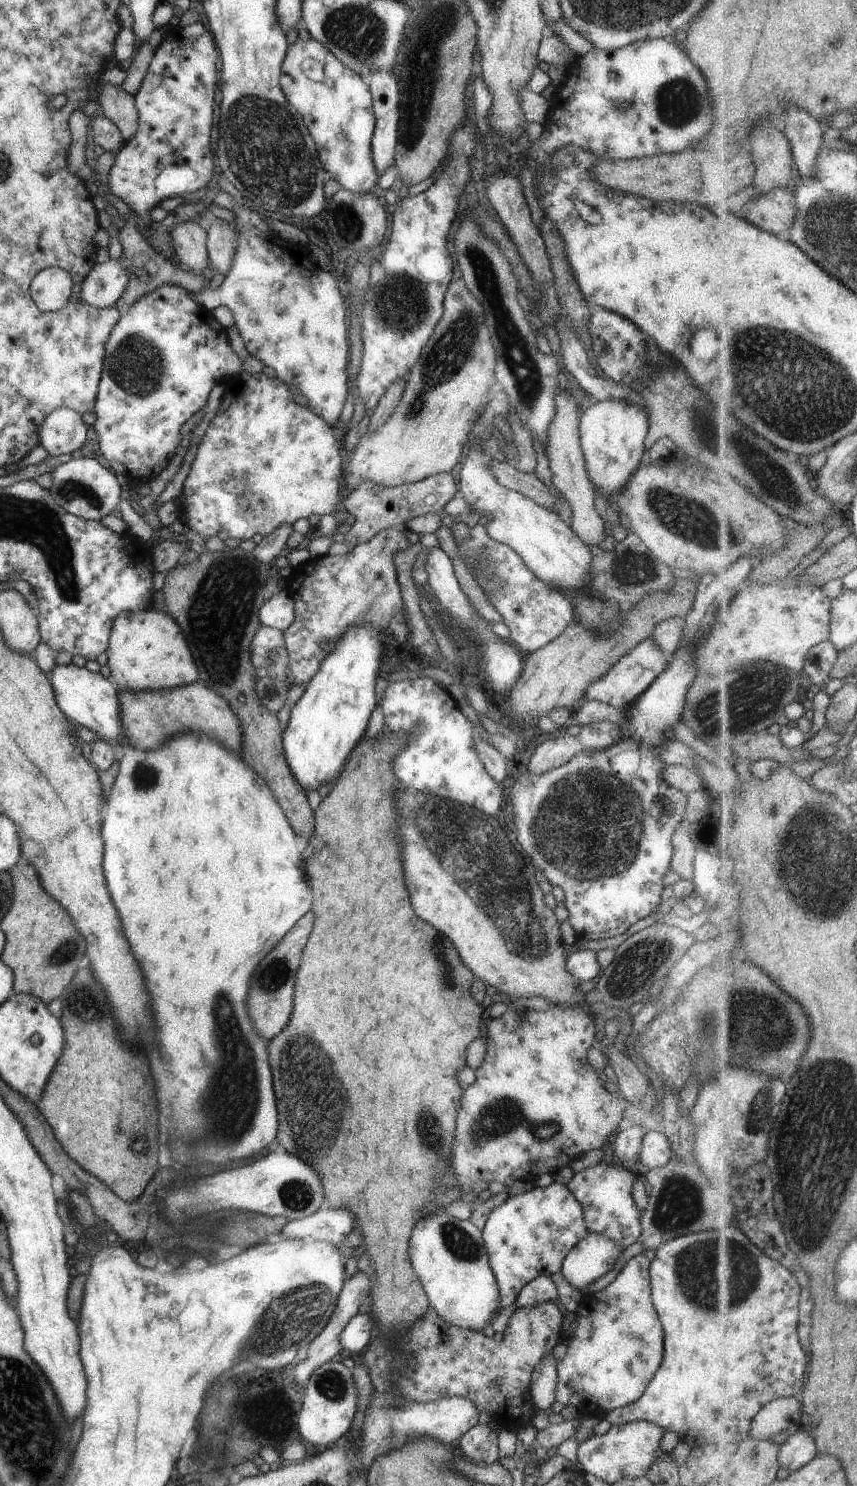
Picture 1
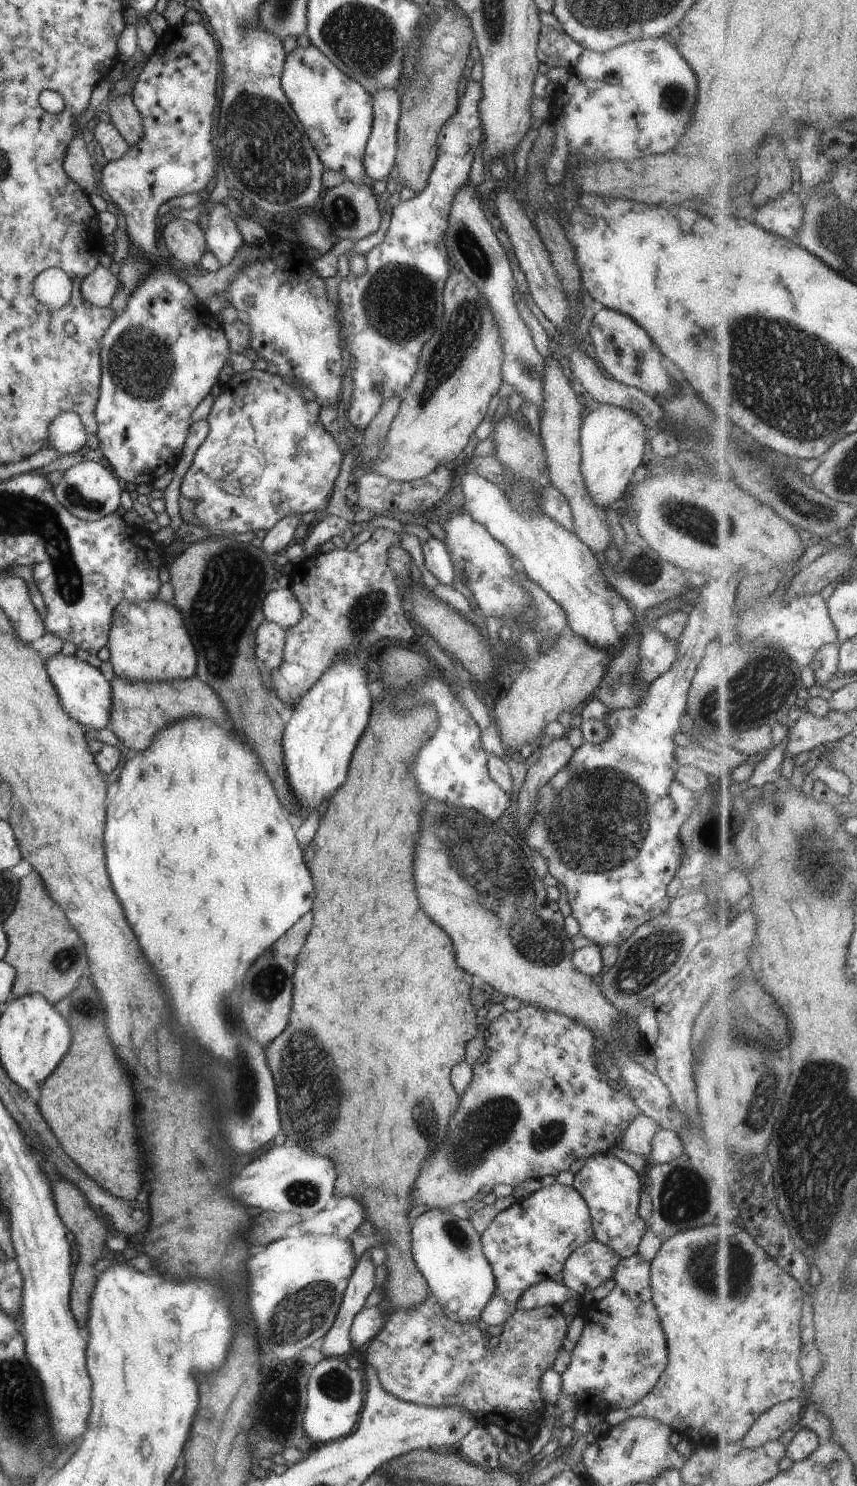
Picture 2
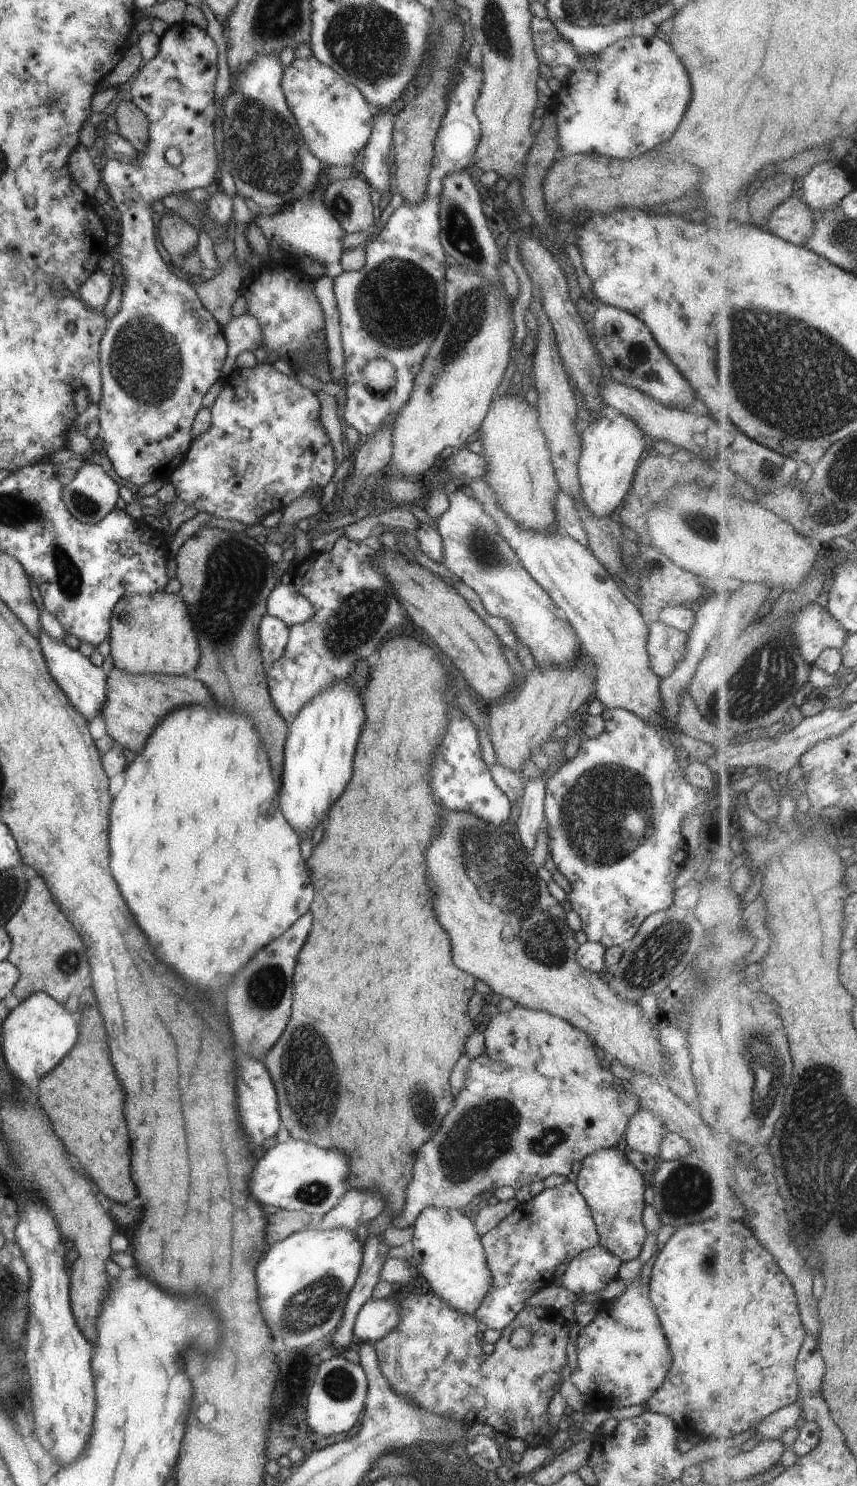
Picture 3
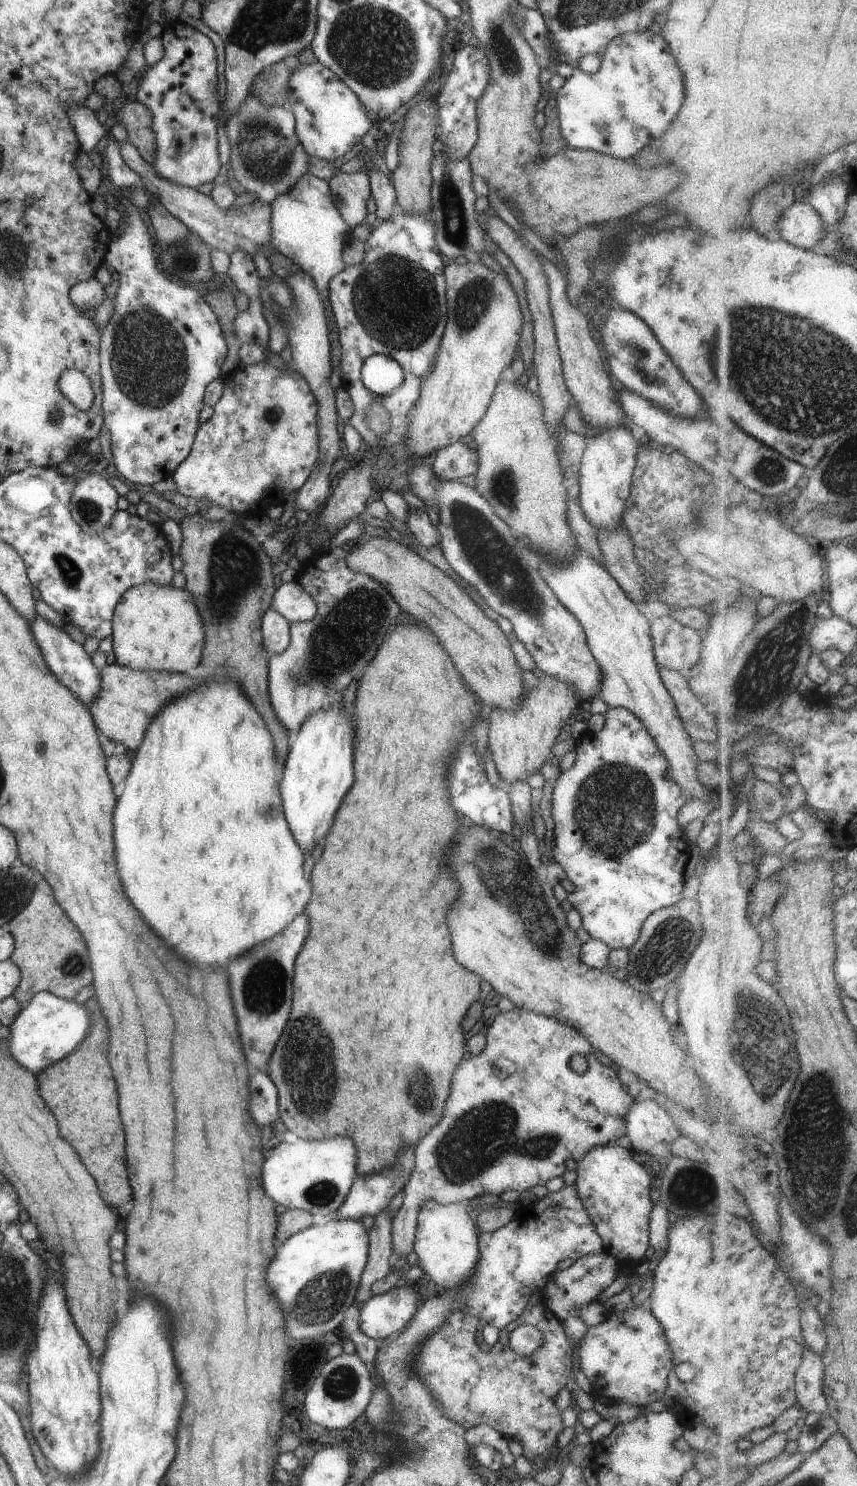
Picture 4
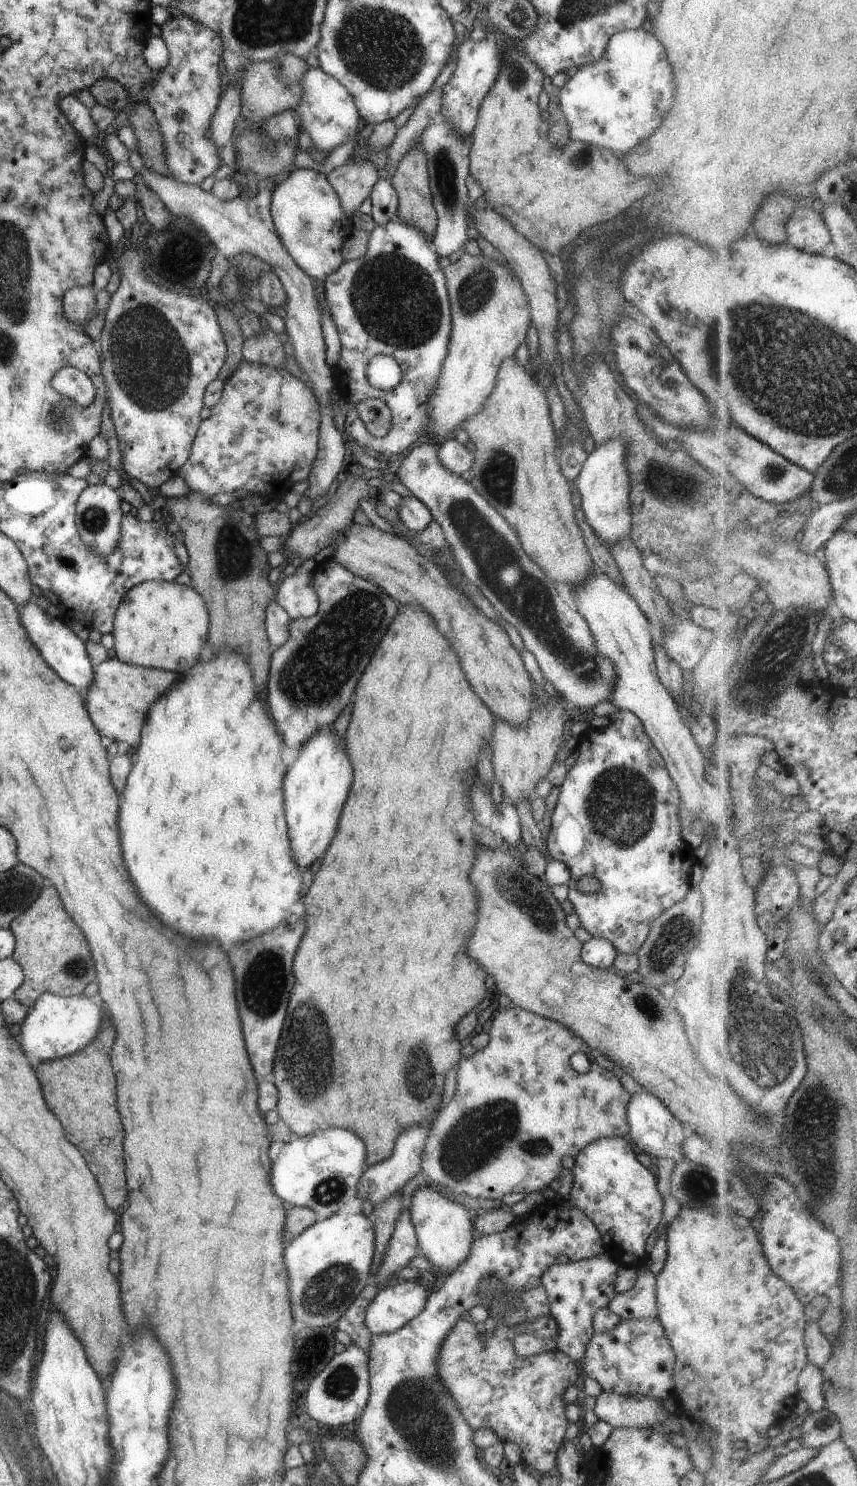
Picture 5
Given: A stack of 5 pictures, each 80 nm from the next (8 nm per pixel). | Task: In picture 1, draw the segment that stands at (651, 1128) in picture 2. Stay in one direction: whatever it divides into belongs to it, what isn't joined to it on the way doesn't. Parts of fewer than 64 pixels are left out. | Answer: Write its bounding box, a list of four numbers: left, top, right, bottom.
[611,1121,645,1169]

